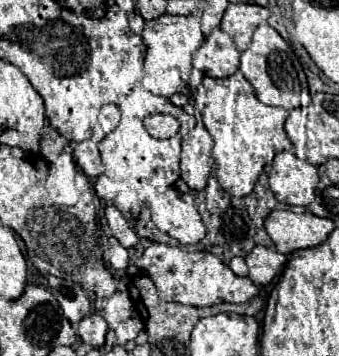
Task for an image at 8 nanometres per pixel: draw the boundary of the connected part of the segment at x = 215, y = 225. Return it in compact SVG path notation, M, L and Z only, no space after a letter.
M269 165L265 167L265 171L259 175L257 183L255 183L255 189L237 199L237 205L235 205L235 199L229 197L229 193L225 193L219 183L215 181L215 175L211 173L209 179L207 179L207 187L203 189L203 201L201 205L200 201L193 201L194 207L197 207L199 214L202 217L205 227L207 227L207 237L201 241L201 245L193 247L193 249L205 249L207 253L213 253L215 257L223 259L223 263L229 263L229 259L233 257L245 257L253 245L263 245L263 247L273 247L271 239L267 237L265 229L263 229L263 221L265 217L279 207L273 191L269 189Z

